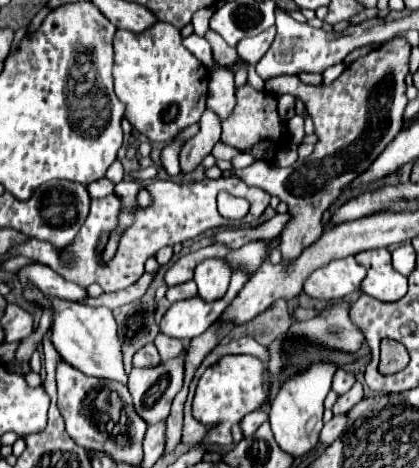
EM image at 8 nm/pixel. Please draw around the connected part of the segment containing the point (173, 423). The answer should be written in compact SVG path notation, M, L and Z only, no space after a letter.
M185 384L185 388L173 400L171 414L167 418L167 450L165 452L171 452L177 446L177 442L181 440L181 430L183 430L183 404L187 400L187 394L189 394L189 386Z

